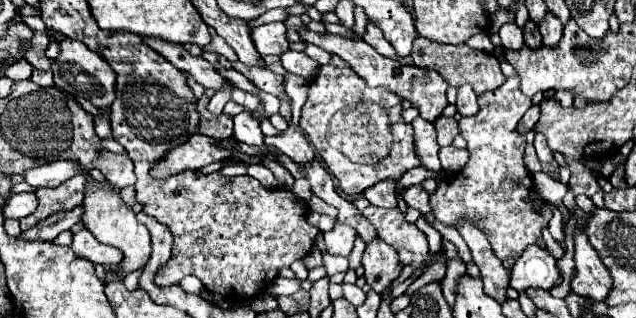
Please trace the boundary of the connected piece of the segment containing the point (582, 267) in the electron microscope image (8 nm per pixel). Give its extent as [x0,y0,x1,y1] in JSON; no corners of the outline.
[572,228,612,300]

